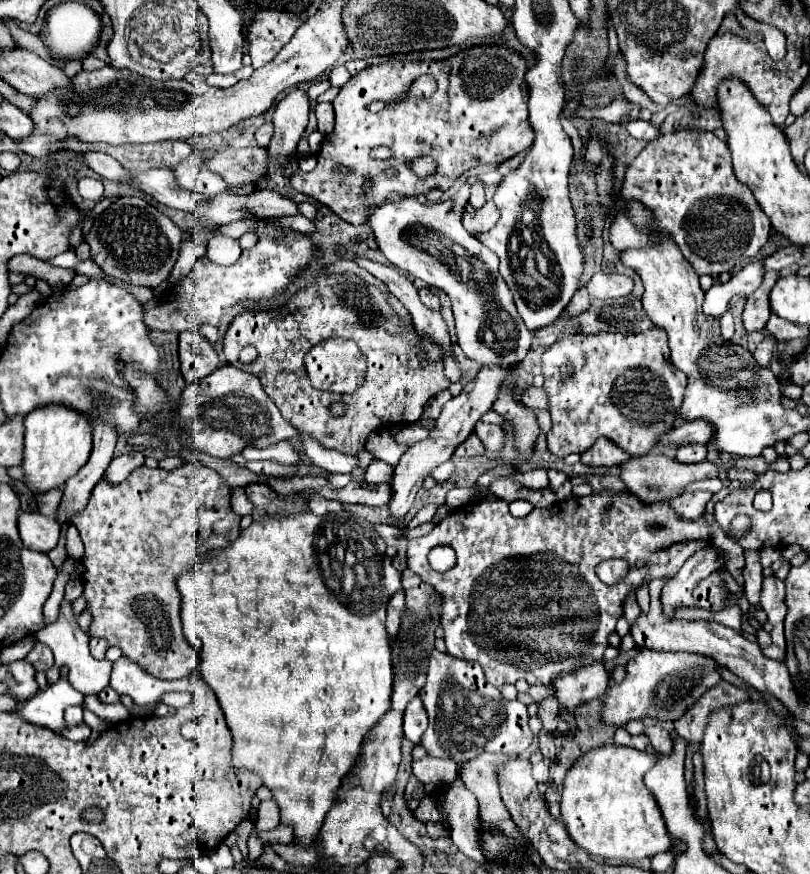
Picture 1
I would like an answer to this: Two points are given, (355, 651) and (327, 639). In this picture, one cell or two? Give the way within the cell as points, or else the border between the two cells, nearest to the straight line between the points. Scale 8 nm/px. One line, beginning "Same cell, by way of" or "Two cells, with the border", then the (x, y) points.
Same cell, by way of (342, 646)

